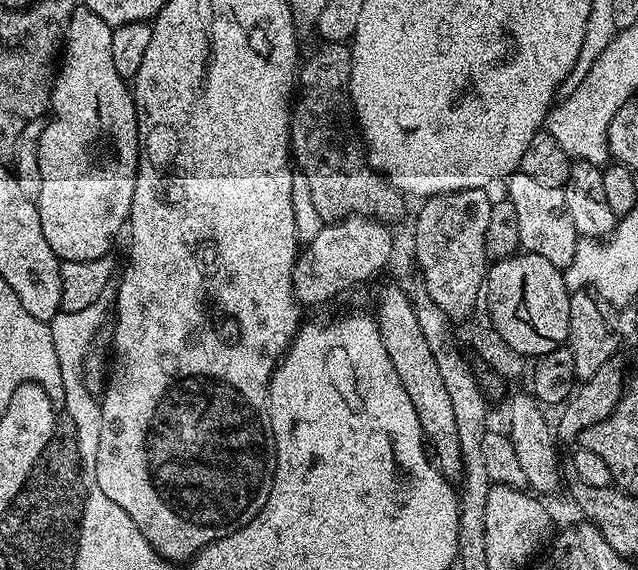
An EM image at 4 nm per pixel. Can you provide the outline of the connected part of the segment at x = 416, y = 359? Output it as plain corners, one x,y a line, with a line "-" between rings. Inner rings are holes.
403,285
382,287
376,298
374,317
380,333
380,343
394,364
394,372
398,372
398,380
402,380
402,388
406,388
406,396
410,396
410,404
414,404
414,412
418,412
420,427
427,445
434,451
440,473
449,480
459,479
464,473
464,461
458,444
454,407
450,404
450,395
446,393
446,380
442,380
442,375
438,372
434,352
430,352
426,336
422,336
418,316
414,316
407,289

